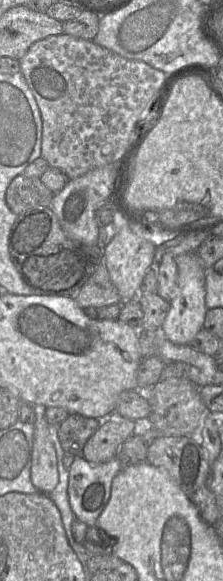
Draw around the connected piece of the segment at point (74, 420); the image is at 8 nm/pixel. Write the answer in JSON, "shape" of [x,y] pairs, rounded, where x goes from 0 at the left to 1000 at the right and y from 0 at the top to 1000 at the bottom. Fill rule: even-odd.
{"shape":[[[354,713],[309,716],[260,731],[260,756],[296,780],[359,783],[390,757],[426,745],[453,725]]]}

